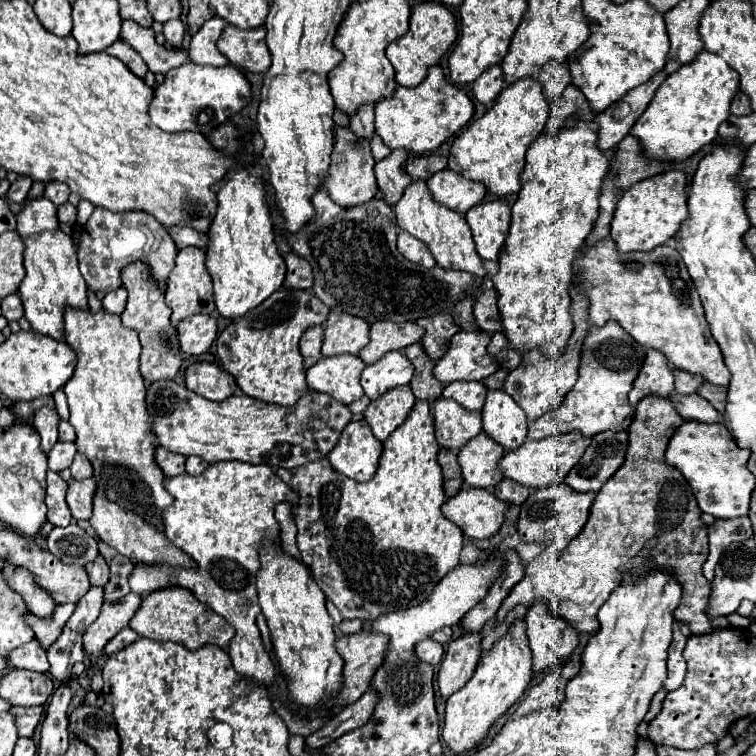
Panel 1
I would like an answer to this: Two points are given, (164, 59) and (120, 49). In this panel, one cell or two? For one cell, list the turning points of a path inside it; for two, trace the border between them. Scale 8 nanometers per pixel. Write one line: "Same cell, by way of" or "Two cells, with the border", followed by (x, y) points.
Two cells, with the border (120, 39), (124, 39), (140, 54), (148, 65), (149, 71)

